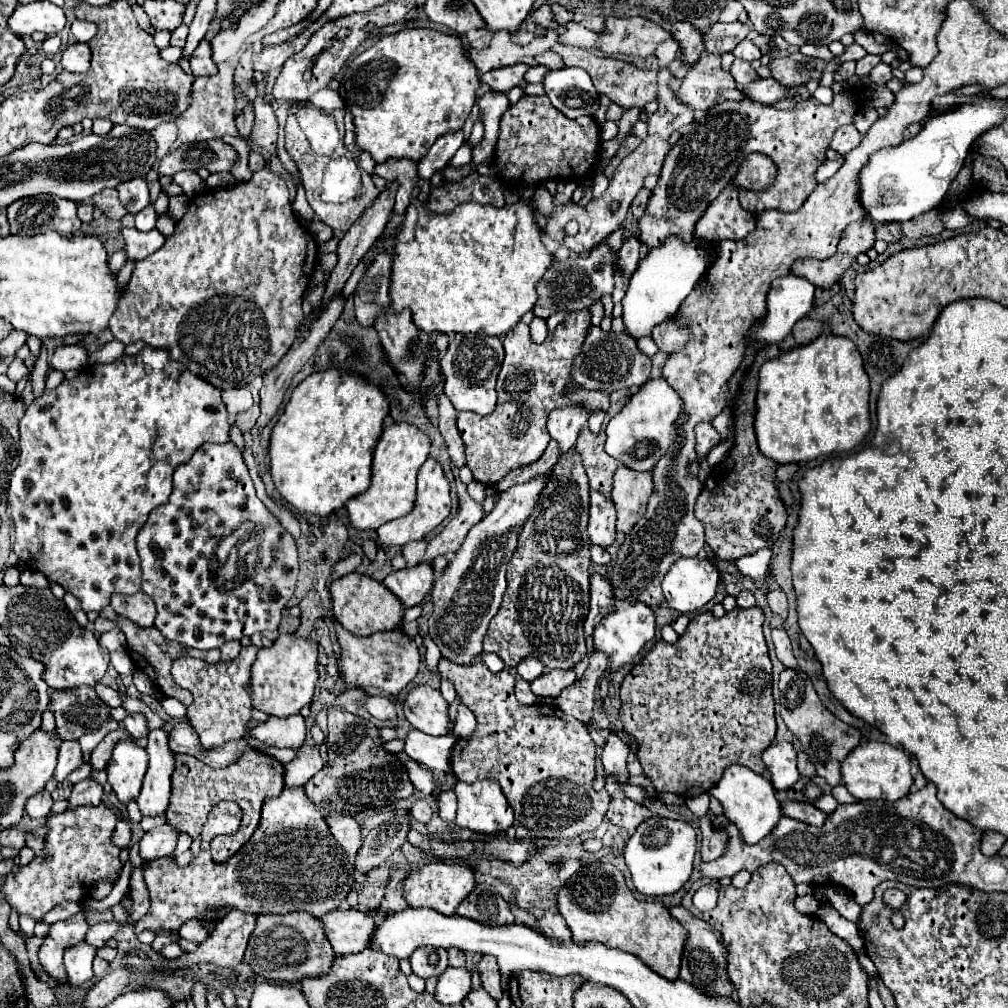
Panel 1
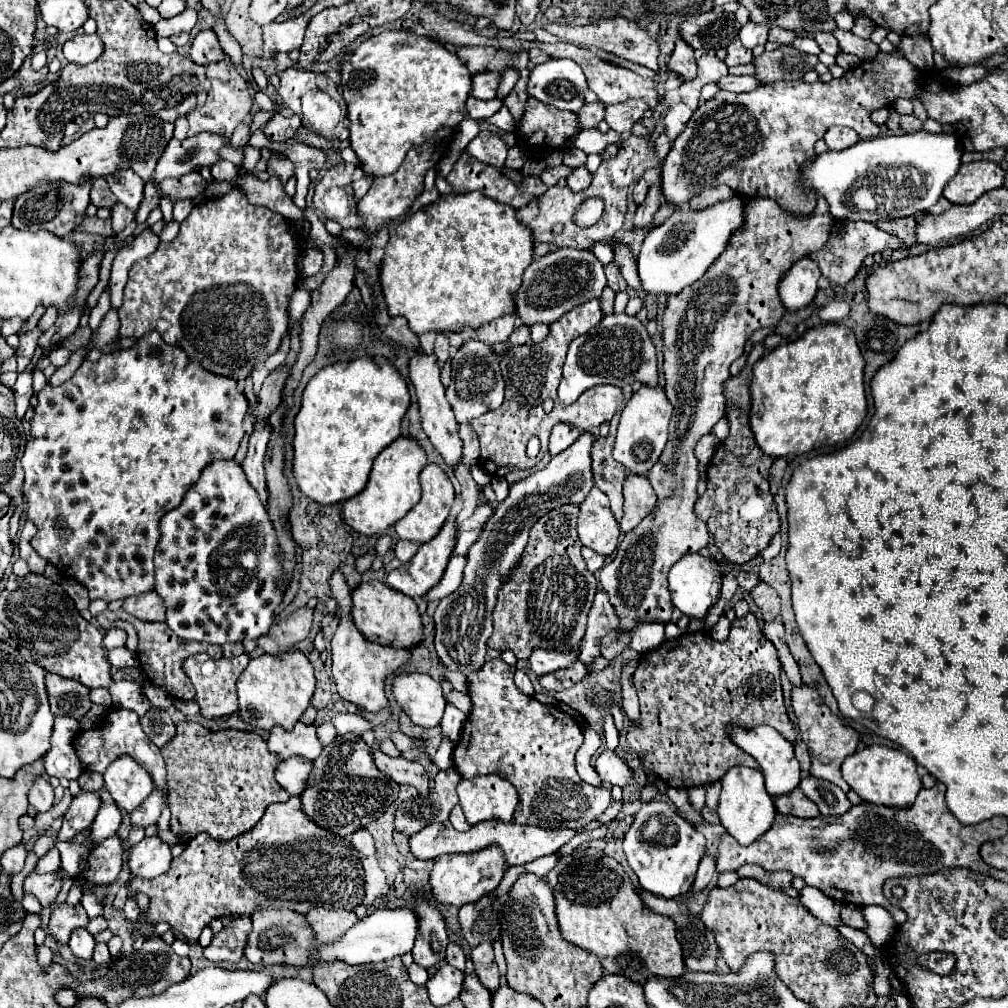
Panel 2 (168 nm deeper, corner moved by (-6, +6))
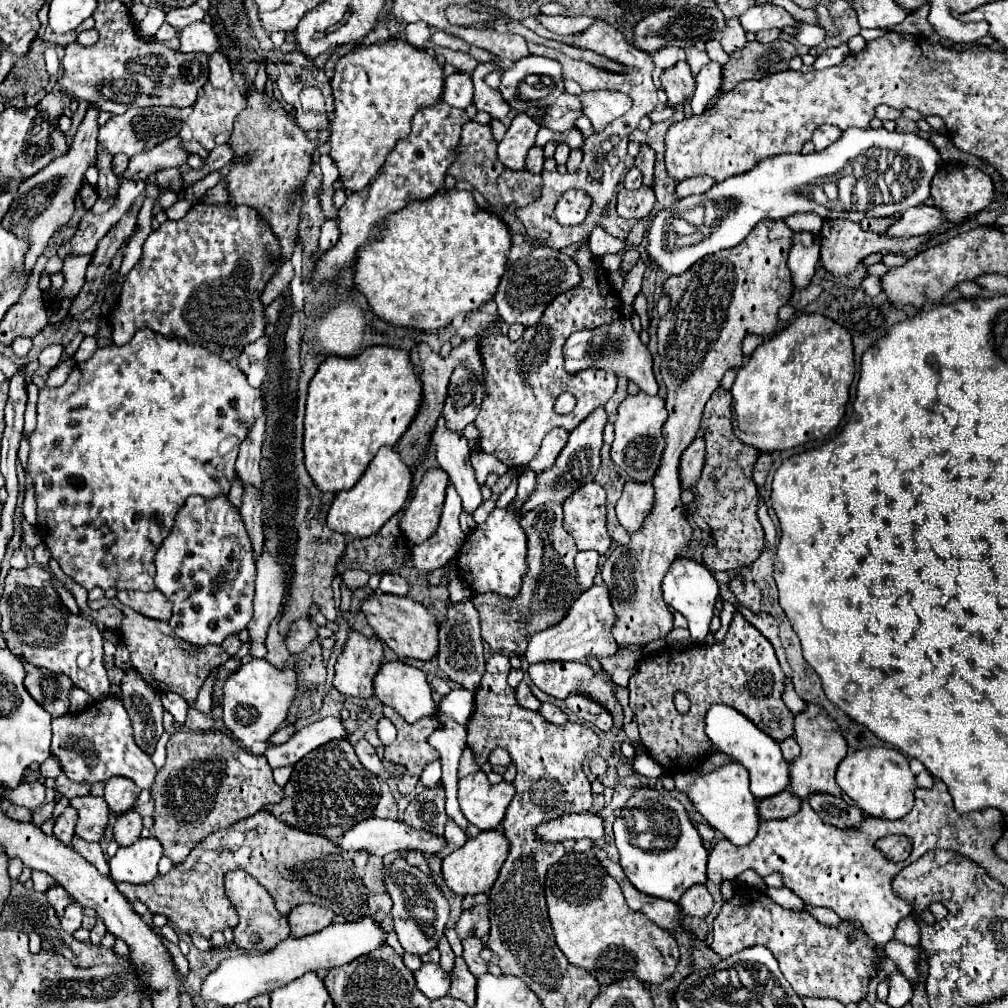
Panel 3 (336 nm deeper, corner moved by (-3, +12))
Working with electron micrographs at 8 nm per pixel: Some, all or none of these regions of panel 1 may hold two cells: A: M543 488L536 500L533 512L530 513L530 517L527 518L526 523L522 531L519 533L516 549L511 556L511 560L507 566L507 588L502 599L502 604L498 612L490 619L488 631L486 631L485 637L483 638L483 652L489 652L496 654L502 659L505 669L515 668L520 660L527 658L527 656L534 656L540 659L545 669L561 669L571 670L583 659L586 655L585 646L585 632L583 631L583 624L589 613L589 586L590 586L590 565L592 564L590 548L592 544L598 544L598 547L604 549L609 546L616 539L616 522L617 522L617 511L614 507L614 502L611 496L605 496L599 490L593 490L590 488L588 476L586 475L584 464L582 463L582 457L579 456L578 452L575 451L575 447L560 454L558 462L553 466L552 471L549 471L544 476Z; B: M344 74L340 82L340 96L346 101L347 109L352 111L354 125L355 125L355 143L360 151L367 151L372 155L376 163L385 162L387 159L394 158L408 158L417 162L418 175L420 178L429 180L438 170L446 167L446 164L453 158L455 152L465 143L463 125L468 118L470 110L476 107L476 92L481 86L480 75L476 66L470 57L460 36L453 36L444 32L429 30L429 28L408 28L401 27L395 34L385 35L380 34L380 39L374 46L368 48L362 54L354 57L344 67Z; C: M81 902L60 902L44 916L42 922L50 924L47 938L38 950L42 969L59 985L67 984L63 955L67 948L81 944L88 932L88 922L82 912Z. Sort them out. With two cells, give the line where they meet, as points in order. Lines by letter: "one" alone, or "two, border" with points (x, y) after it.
A: two, border (591, 489), (588, 494), (589, 516), (586, 534), (592, 543)
B: two, border (461, 128), (440, 135), (417, 163)
C: two, border (80, 913), (74, 913), (51, 925)

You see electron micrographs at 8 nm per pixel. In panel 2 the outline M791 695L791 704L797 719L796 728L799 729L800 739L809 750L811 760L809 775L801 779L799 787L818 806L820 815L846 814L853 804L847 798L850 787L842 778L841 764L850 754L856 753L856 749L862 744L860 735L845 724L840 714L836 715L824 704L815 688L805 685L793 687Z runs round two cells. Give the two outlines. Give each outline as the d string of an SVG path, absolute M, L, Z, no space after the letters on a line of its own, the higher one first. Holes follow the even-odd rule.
M805 685L793 687L791 695L791 704L797 719L796 728L799 729L799 737L810 753L809 776L835 784L843 792L848 793L850 787L842 778L841 764L850 754L856 753L856 749L862 744L860 735L854 728L845 724L840 714L836 715L829 706L824 704L815 688Z
M815 776L803 777L799 787L804 795L810 798L823 816L839 816L846 814L853 805L847 798L847 793L840 787Z

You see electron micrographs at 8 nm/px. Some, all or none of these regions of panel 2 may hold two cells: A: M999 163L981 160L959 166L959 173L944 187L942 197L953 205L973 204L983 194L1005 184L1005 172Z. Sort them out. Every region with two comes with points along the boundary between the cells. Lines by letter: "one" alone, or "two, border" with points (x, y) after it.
A: one

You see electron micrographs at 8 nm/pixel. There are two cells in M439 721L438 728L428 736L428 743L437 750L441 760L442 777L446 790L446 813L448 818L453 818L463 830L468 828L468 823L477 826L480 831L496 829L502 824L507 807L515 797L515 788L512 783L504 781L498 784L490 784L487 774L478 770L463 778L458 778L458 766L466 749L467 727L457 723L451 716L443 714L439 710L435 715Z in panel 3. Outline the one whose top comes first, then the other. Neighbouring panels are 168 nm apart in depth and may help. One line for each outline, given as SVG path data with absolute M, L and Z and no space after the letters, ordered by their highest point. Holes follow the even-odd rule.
M439 710L435 715L438 728L428 736L428 743L437 750L441 760L442 777L446 790L446 813L463 830L468 828L468 820L462 815L458 804L458 766L466 749L467 727L457 723L451 716Z
M478 770L458 781L458 804L462 815L480 831L494 830L502 824L516 793L512 783L490 784L487 778L483 770Z

